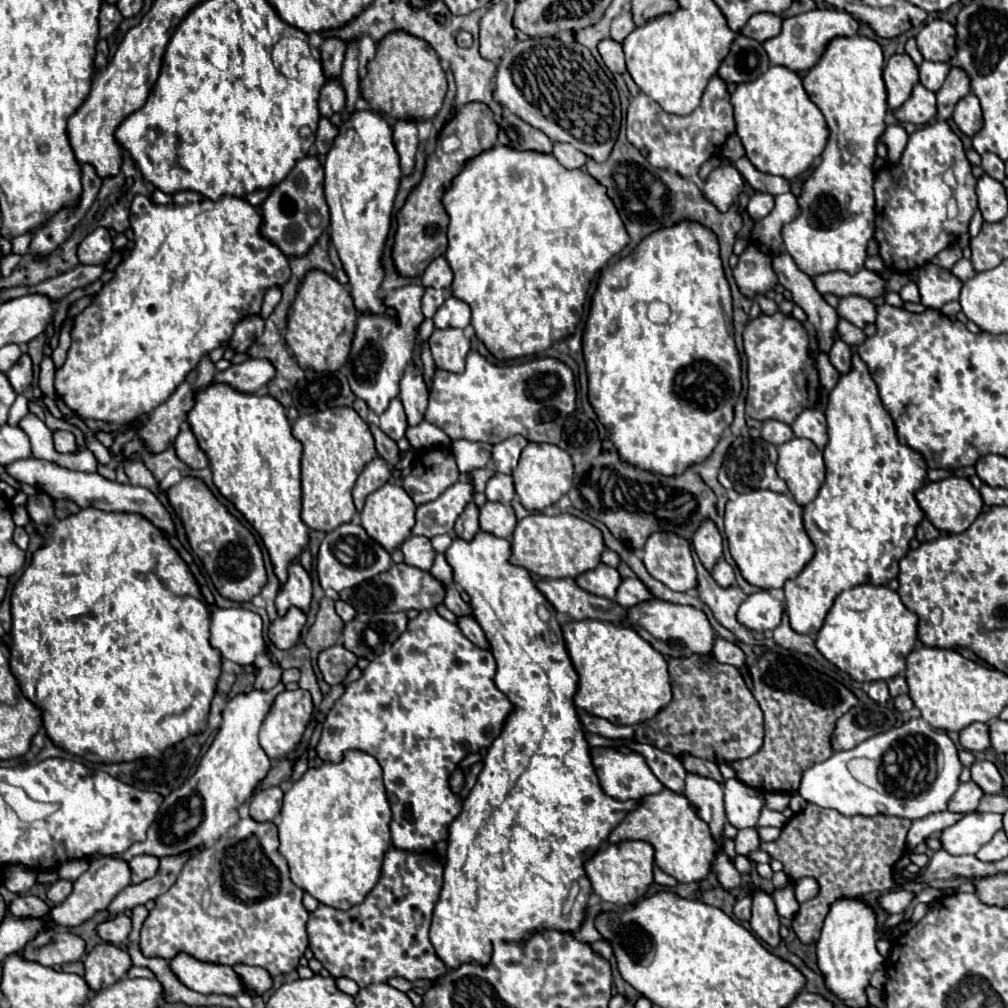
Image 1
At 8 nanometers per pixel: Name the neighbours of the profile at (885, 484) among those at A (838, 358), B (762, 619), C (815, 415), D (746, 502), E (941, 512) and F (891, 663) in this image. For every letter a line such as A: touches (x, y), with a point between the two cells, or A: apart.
A: touches (851, 362)
B: touches (782, 602)
C: touches (826, 431)
D: touches (811, 543)
E: touches (917, 500)
F: touches (839, 594)

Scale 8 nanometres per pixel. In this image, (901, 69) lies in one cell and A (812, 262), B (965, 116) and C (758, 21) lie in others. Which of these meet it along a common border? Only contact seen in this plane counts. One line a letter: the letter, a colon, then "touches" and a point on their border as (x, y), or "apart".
A: touches (885, 85)
B: apart
C: apart

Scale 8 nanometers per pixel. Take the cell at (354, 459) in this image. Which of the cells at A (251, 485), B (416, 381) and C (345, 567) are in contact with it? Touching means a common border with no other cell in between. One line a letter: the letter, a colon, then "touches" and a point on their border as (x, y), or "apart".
A: touches (300, 475)
B: apart
C: touches (339, 525)

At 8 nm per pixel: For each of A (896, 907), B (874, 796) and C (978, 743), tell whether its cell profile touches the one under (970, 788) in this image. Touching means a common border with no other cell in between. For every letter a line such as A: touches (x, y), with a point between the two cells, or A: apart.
A: apart
B: touches (951, 797)
C: apart

